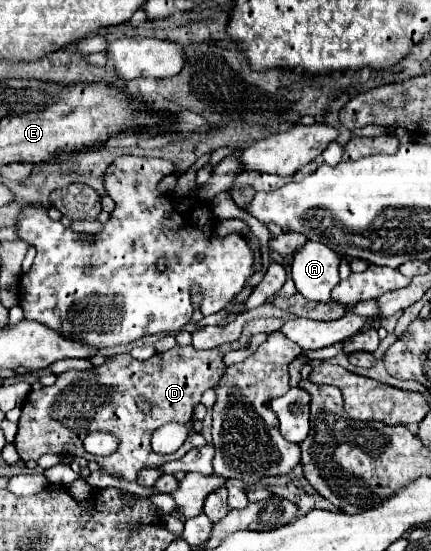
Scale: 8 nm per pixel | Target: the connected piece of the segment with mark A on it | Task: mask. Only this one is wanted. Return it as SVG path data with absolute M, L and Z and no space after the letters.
M308 241L294 253L292 259L292 281L306 299L330 303L330 291L340 281L338 277L340 257L324 243Z

